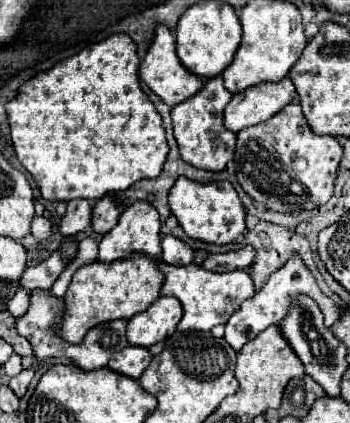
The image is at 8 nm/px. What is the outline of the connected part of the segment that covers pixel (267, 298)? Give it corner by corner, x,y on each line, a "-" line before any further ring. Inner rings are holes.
295,255
293,259
289,259
289,263
287,263
285,267
281,267
281,271
275,271
275,273
269,277
267,285
265,285
259,293
255,293
251,299
243,301
241,307
239,307
239,311
235,311
235,313
231,315
231,319
225,323
225,341
227,341
235,351
239,351
245,343
249,343
251,339
255,339
255,337
257,337
261,331
265,331
269,325
279,323
279,321
285,317
285,311
289,309
289,301
297,299
297,295
301,295
301,293
313,297
319,305
323,305
323,303
327,301
327,297
325,297
325,295
321,293
321,289
317,287
317,283
315,283
311,271
305,267
305,263
301,261
301,257

